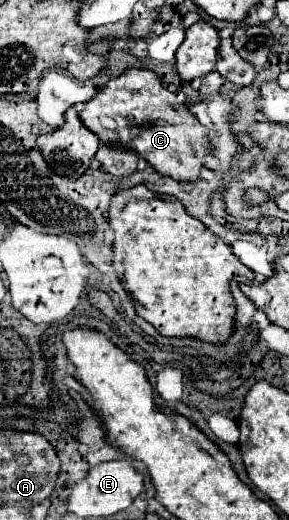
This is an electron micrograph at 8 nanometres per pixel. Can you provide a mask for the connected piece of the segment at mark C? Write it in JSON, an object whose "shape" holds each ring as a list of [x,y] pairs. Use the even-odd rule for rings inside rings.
{"shape":[[[129,68],[119,78],[99,86],[95,98],[83,104],[79,110],[81,122],[99,136],[105,146],[123,146],[145,158],[159,174],[175,180],[193,182],[203,168],[203,156],[209,154],[205,146],[209,142],[209,128],[189,114],[185,104],[177,102],[177,96],[161,86],[161,80],[151,70]]]}

